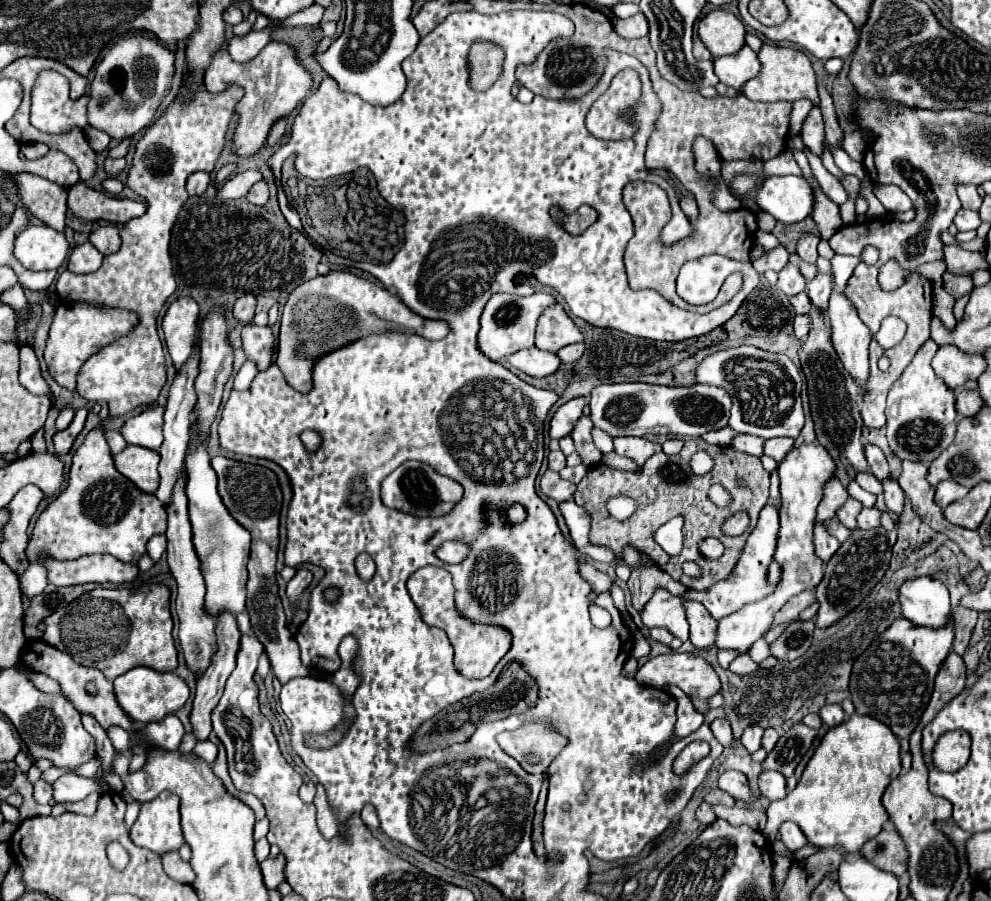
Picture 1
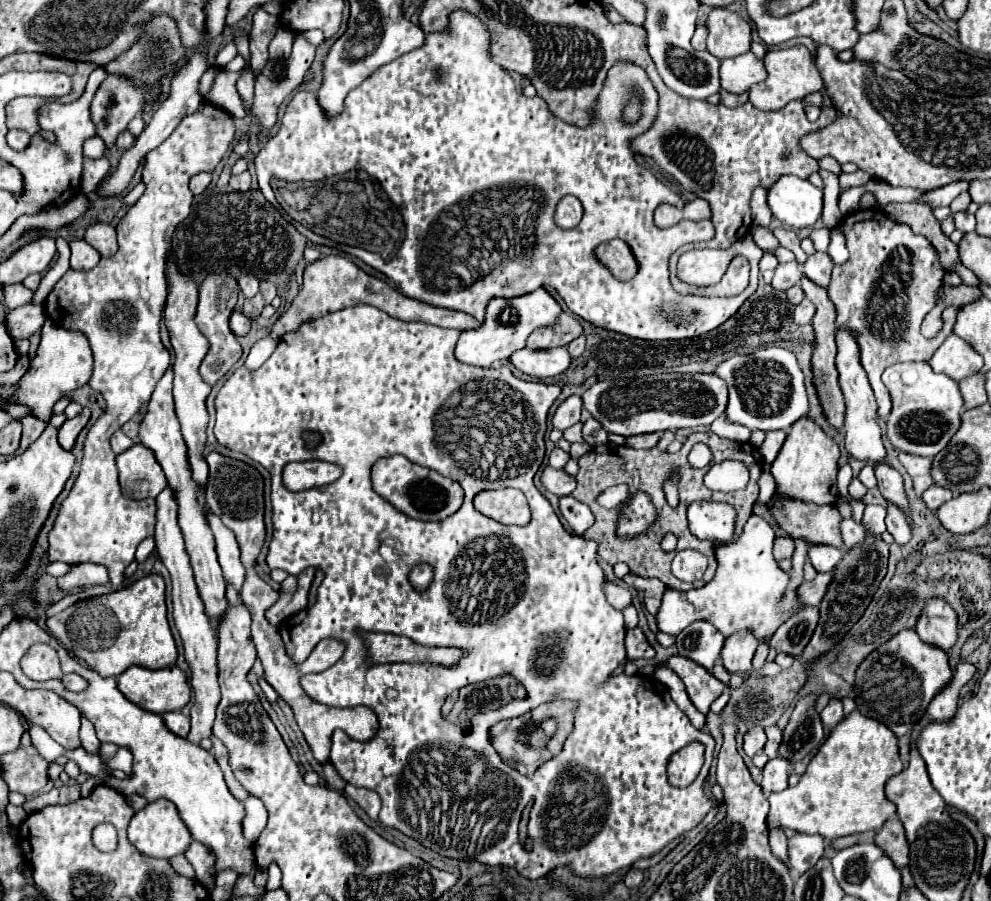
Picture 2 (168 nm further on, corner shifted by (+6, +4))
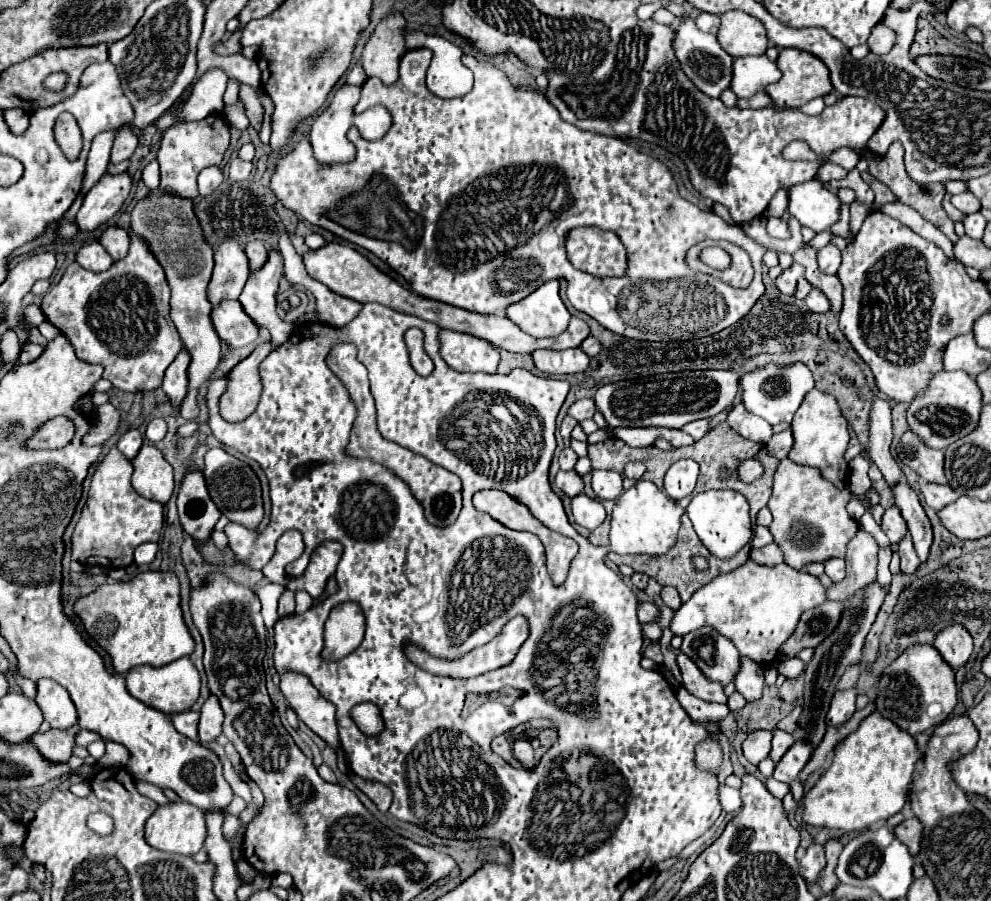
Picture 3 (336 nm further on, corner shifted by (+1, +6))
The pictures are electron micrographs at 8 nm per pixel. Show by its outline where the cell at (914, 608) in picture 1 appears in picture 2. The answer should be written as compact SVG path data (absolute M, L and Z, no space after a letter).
M927 598L925 608L917 618L915 632L923 642L949 652L957 640L957 614L943 598Z

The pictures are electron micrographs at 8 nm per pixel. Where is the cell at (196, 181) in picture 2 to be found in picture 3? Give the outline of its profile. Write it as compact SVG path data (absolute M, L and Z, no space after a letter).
M210 166L210 168L204 168L200 174L198 174L198 192L202 196L208 196L212 194L220 184L222 184L224 176L220 172L218 166Z

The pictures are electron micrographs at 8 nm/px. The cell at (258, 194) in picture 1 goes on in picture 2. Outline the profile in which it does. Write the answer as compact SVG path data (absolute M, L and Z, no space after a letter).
M243 172L243 174L239 174L239 176L231 176L229 186L231 186L233 190L239 190L239 192L251 190L251 174L249 174L249 172Z

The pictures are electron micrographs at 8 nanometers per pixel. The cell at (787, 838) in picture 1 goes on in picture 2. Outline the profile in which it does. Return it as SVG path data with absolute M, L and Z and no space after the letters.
M793 834L789 838L789 866L797 870L797 874L807 872L815 862L821 858L825 848L825 840L821 836L807 836L807 834Z

